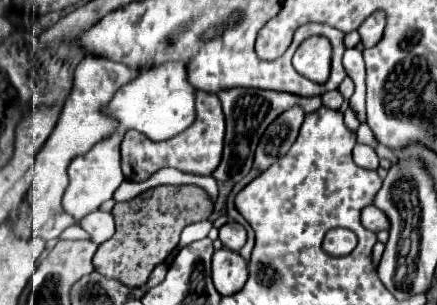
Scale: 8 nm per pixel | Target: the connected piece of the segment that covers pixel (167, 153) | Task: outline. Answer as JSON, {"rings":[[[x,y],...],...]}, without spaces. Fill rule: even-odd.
{"rings":[[[203,90],[195,92],[195,122],[183,130],[181,134],[173,136],[171,140],[153,142],[141,132],[127,132],[121,142],[121,156],[125,166],[129,168],[127,178],[131,182],[145,182],[149,180],[157,170],[171,166],[187,174],[199,174],[199,176],[211,176],[215,166],[219,166],[219,158],[223,152],[223,138],[225,138],[225,116],[221,110],[221,102],[217,94],[209,94]]]}

